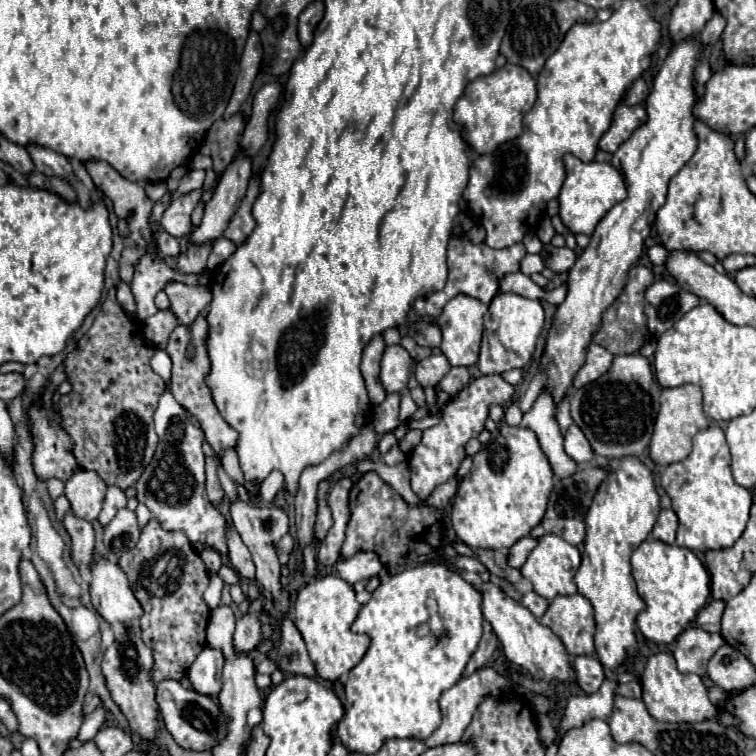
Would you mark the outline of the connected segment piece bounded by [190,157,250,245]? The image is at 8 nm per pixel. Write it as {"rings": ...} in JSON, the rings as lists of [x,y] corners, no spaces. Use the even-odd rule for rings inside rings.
{"rings":[[[234,157],[234,163],[224,171],[212,201],[204,209],[204,219],[190,233],[192,245],[210,245],[222,237],[236,207],[240,205],[250,179],[250,159]]]}

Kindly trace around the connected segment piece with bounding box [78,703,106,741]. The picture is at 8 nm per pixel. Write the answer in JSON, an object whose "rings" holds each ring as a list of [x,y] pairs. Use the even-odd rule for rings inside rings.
{"rings":[[[100,703],[92,713],[86,715],[86,719],[84,719],[82,727],[80,727],[78,739],[80,739],[80,741],[94,739],[94,735],[100,731],[100,727],[102,727],[104,721],[106,721],[106,711],[104,711],[104,707],[102,707],[102,703]]]}

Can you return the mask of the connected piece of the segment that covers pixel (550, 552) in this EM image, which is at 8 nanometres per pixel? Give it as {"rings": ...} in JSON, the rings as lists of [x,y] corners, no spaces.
{"rings":[[[544,535],[538,539],[536,549],[528,555],[526,563],[522,565],[522,575],[532,581],[534,591],[546,599],[554,599],[556,595],[574,595],[576,593],[576,585],[574,585],[574,575],[580,567],[580,551],[570,545],[568,541],[564,541],[558,535]]]}

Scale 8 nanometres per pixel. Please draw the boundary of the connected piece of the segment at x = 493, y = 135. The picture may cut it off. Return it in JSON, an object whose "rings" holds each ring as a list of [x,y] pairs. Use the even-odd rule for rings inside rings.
{"rings":[[[506,63],[492,75],[480,77],[466,87],[464,97],[454,107],[454,119],[464,127],[464,139],[478,153],[492,153],[498,145],[518,137],[522,133],[524,113],[532,109],[536,101],[536,81],[524,71],[524,67]]]}

